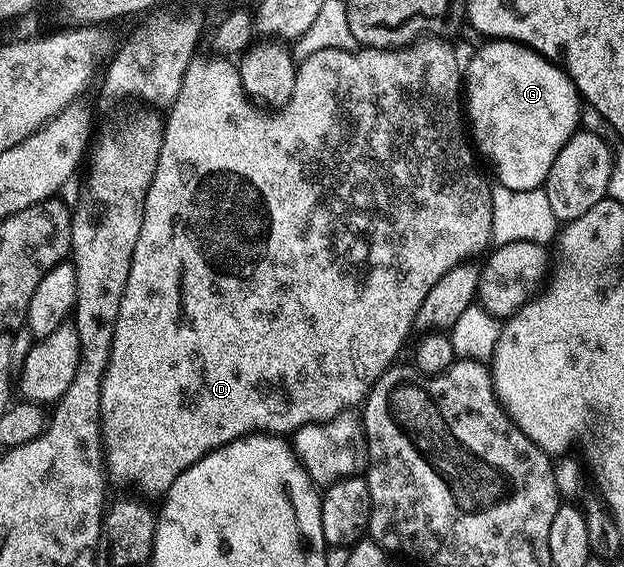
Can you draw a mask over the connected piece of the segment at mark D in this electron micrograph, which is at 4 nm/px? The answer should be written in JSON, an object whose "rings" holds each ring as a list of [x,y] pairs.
{"rings":[[[421,37],[404,47],[388,47],[375,49],[374,47],[361,47],[351,51],[343,49],[319,49],[319,53],[311,53],[311,57],[300,60],[295,77],[295,89],[291,97],[281,107],[266,109],[249,98],[249,94],[241,84],[241,72],[238,64],[232,58],[222,57],[217,53],[202,54],[193,58],[187,65],[187,73],[183,73],[183,85],[179,85],[177,99],[172,107],[168,108],[164,116],[165,136],[159,153],[159,161],[155,165],[155,173],[151,185],[147,189],[147,197],[143,205],[143,217],[139,229],[139,241],[135,241],[135,253],[131,257],[131,273],[127,273],[127,285],[123,289],[123,297],[119,301],[119,317],[115,321],[115,333],[109,350],[107,369],[101,386],[101,445],[105,452],[105,469],[110,484],[118,483],[121,487],[130,487],[138,496],[157,495],[164,496],[171,489],[175,477],[183,473],[191,465],[195,465],[209,451],[216,447],[227,445],[231,441],[241,439],[245,435],[254,433],[268,433],[281,435],[292,433],[308,423],[325,423],[337,415],[343,415],[360,408],[369,390],[374,387],[384,371],[394,366],[401,346],[409,339],[409,334],[415,331],[417,314],[423,305],[423,297],[431,293],[431,285],[439,281],[451,269],[460,267],[462,263],[472,260],[472,255],[484,252],[491,243],[491,183],[481,176],[477,163],[473,160],[474,148],[471,146],[470,136],[467,134],[466,124],[463,122],[463,63],[457,60],[453,47],[441,37]]]}

